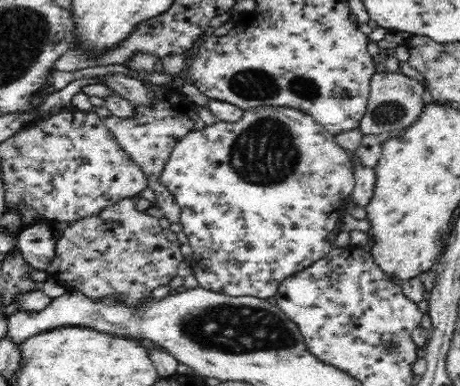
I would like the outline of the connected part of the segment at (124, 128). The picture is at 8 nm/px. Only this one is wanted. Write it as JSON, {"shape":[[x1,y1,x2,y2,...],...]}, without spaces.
{"shape":[[142,79,142,84,149,90,151,101,141,105,133,104,133,115,118,118,111,115,105,119,105,125,112,131,114,137,124,147,126,154,132,158,146,175,147,186,155,194,152,207,159,208,170,223,178,223,181,209,174,195,161,183,161,174,165,169,174,146,188,133,204,129,206,124,198,117,196,108,185,99,184,94,176,87,168,87,162,83,152,83,150,79]]}

